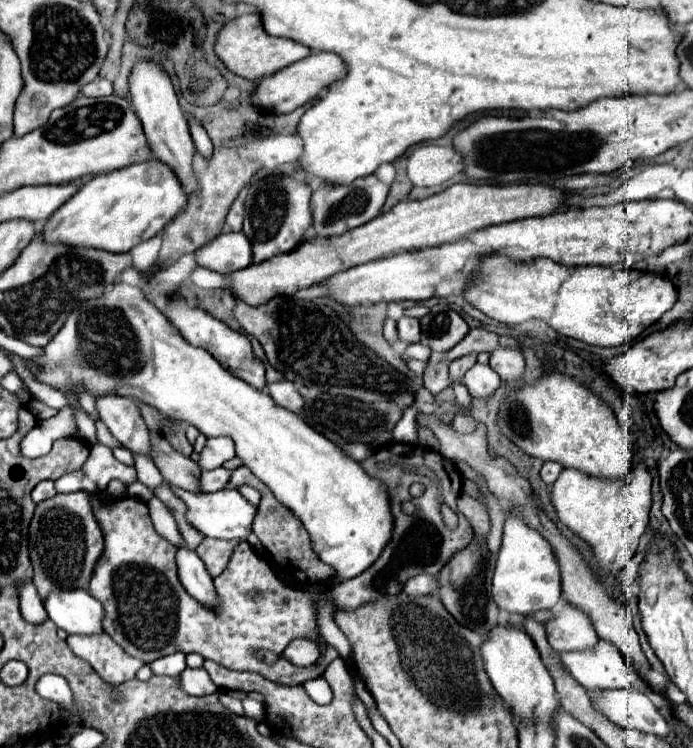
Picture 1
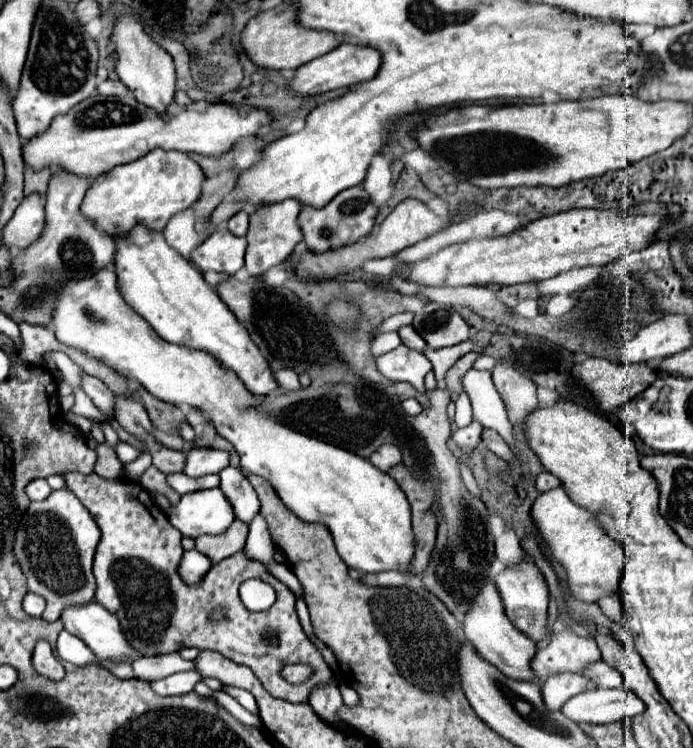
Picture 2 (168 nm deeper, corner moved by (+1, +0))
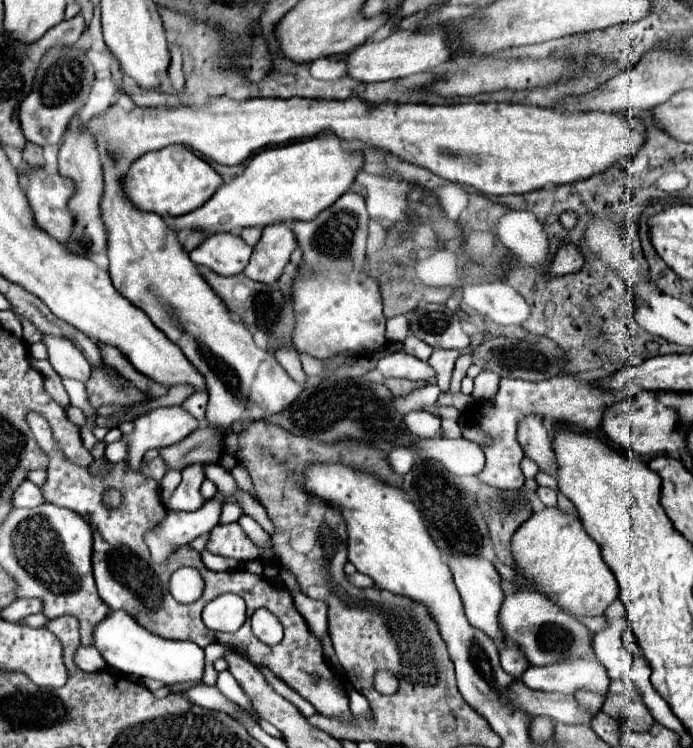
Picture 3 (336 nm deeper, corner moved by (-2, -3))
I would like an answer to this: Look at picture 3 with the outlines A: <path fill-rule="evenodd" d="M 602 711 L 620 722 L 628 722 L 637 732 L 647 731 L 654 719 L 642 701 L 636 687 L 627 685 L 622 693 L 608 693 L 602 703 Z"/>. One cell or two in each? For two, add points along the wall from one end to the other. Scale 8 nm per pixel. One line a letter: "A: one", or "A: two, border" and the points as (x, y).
A: one

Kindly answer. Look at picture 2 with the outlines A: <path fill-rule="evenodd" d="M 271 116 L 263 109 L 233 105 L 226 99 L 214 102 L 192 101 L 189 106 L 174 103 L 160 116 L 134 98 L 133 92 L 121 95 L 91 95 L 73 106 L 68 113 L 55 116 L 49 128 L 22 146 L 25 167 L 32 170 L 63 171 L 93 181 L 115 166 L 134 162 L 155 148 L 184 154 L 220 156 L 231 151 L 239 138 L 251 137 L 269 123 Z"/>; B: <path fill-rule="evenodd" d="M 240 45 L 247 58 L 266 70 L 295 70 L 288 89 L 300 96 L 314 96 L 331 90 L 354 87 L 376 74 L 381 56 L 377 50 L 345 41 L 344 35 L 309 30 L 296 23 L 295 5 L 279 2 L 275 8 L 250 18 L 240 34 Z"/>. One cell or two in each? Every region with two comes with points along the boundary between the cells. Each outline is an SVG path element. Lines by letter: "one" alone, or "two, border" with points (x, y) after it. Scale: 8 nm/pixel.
A: one
B: two, border (345, 41), (314, 59), (302, 63), (295, 71)

